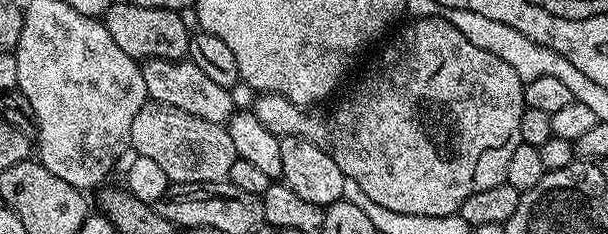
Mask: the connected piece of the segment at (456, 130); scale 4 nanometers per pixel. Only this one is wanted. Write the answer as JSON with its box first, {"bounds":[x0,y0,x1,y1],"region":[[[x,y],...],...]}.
{"bounds":[253,16,525,216],"region":[[[440,16],[440,17],[437,17],[437,18],[416,18],[416,19],[414,19],[414,20],[411,20],[411,21],[408,21],[408,22],[407,22],[407,23],[406,23],[406,24],[407,24],[407,25],[408,25],[408,26],[407,26],[407,27],[405,27],[405,28],[404,28],[404,30],[403,30],[403,31],[401,31],[401,32],[400,32],[400,34],[399,34],[399,35],[397,35],[397,36],[396,36],[396,38],[395,38],[395,43],[393,43],[393,44],[392,44],[392,46],[387,46],[387,47],[385,47],[385,48],[384,48],[384,50],[383,50],[383,51],[381,51],[381,52],[380,52],[380,54],[379,54],[379,59],[377,59],[377,60],[376,60],[376,62],[375,62],[375,63],[373,63],[373,64],[372,64],[372,66],[371,66],[371,67],[369,67],[369,68],[368,68],[368,70],[367,70],[367,75],[365,75],[365,76],[364,76],[364,78],[363,78],[363,79],[361,79],[361,80],[360,80],[360,82],[359,82],[359,90],[355,90],[355,91],[353,91],[353,92],[352,92],[352,94],[351,94],[351,98],[347,98],[347,99],[345,99],[345,100],[344,100],[344,102],[339,102],[339,103],[337,103],[337,104],[336,104],[336,106],[335,106],[335,107],[333,107],[333,108],[332,108],[332,110],[331,110],[331,111],[329,111],[329,112],[328,112],[328,114],[327,114],[327,118],[326,118],[326,116],[325,116],[325,115],[323,115],[323,114],[311,114],[311,113],[315,113],[315,112],[308,112],[308,111],[307,111],[307,110],[306,110],[306,109],[304,109],[304,107],[302,107],[302,106],[298,106],[298,105],[297,105],[297,104],[293,104],[293,103],[292,103],[292,102],[291,102],[291,101],[290,101],[290,100],[289,100],[289,99],[287,99],[287,98],[286,98],[286,97],[285,97],[285,96],[281,96],[281,95],[280,95],[280,94],[259,94],[259,95],[258,95],[258,97],[256,97],[256,98],[255,98],[255,99],[254,99],[254,105],[253,105],[253,109],[254,109],[254,111],[255,111],[255,115],[256,115],[256,116],[257,116],[257,120],[261,120],[261,124],[265,124],[265,128],[269,128],[269,132],[273,132],[273,133],[274,133],[274,134],[276,134],[276,135],[277,135],[277,137],[279,137],[279,138],[280,138],[280,139],[282,139],[282,138],[287,138],[287,137],[299,137],[299,138],[304,138],[304,140],[306,140],[306,141],[308,141],[308,142],[309,142],[309,144],[313,144],[313,145],[316,145],[316,146],[317,146],[317,148],[319,148],[319,149],[321,149],[321,150],[323,150],[323,151],[324,151],[324,152],[325,152],[325,153],[327,153],[327,154],[328,154],[328,155],[329,155],[329,156],[331,156],[331,157],[332,157],[332,158],[333,158],[333,161],[334,161],[334,163],[335,163],[335,164],[337,164],[337,166],[338,166],[338,167],[339,167],[339,168],[340,168],[340,170],[341,170],[341,172],[342,172],[342,173],[343,173],[343,174],[344,174],[344,176],[345,176],[345,178],[352,178],[352,179],[353,179],[353,181],[354,181],[354,182],[356,182],[356,183],[357,183],[357,184],[361,184],[361,192],[365,192],[365,196],[369,196],[369,200],[373,200],[373,204],[381,204],[381,208],[389,208],[389,212],[397,212],[397,213],[398,213],[398,214],[416,214],[416,215],[417,215],[417,216],[449,216],[449,215],[450,215],[450,214],[458,214],[458,213],[459,213],[459,209],[460,209],[460,208],[461,208],[461,204],[462,204],[462,203],[463,203],[463,201],[465,201],[465,199],[467,199],[467,198],[468,198],[468,197],[469,197],[469,196],[473,196],[473,192],[485,192],[485,188],[497,188],[497,187],[498,187],[498,186],[501,186],[501,185],[504,185],[504,183],[506,183],[506,181],[507,181],[507,169],[508,169],[508,168],[509,168],[509,159],[511,159],[511,158],[512,158],[512,157],[513,157],[513,151],[515,151],[515,150],[516,150],[516,148],[518,148],[518,146],[519,146],[519,144],[520,144],[520,140],[519,140],[519,137],[520,137],[520,136],[521,136],[521,116],[522,116],[522,115],[523,115],[523,111],[524,111],[524,109],[525,109],[525,107],[524,107],[524,105],[523,105],[523,88],[524,88],[524,85],[525,85],[525,84],[524,84],[524,82],[522,82],[522,80],[521,80],[521,79],[519,79],[519,77],[518,77],[518,76],[517,76],[517,72],[513,72],[513,68],[509,68],[509,64],[505,64],[505,60],[501,60],[501,59],[500,59],[500,58],[498,58],[498,57],[497,57],[497,56],[493,56],[493,52],[485,52],[485,48],[477,48],[477,44],[469,44],[469,40],[465,40],[465,36],[461,36],[461,32],[457,32],[457,28],[453,28],[453,24],[449,24],[449,23],[448,23],[448,22],[447,22],[447,20],[446,20],[446,17],[443,17],[443,16]]]}

